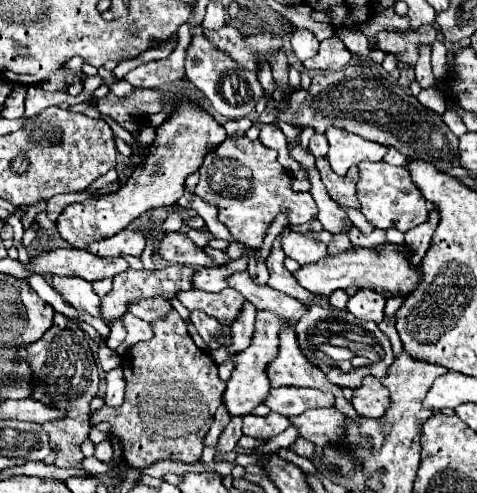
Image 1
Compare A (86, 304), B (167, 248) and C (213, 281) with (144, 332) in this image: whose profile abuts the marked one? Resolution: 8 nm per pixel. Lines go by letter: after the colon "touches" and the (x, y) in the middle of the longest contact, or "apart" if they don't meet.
A: apart
B: apart
C: apart

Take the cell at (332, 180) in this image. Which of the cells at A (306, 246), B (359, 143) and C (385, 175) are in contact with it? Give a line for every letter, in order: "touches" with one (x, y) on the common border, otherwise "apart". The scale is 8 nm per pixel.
A: apart
B: touches (334, 171)
C: touches (355, 187)

